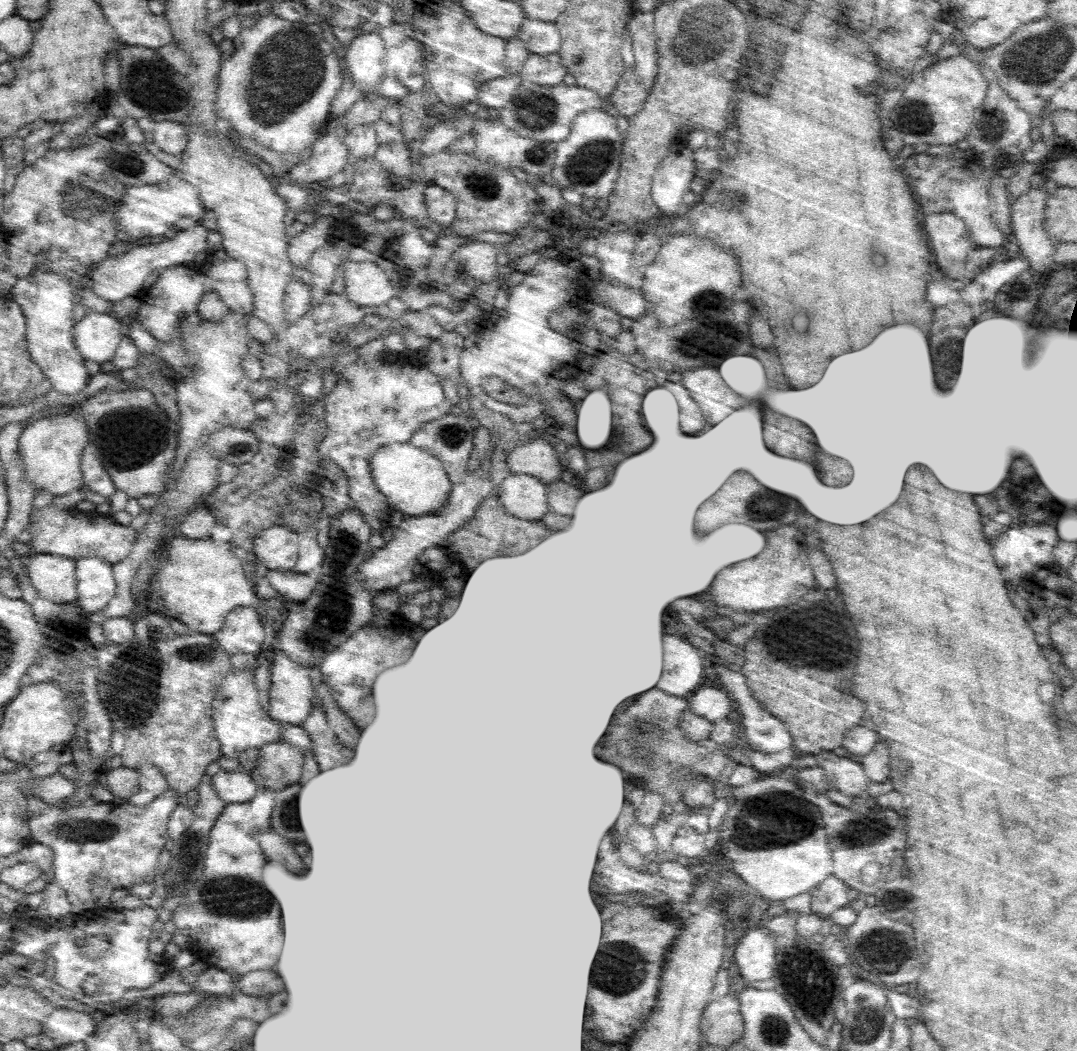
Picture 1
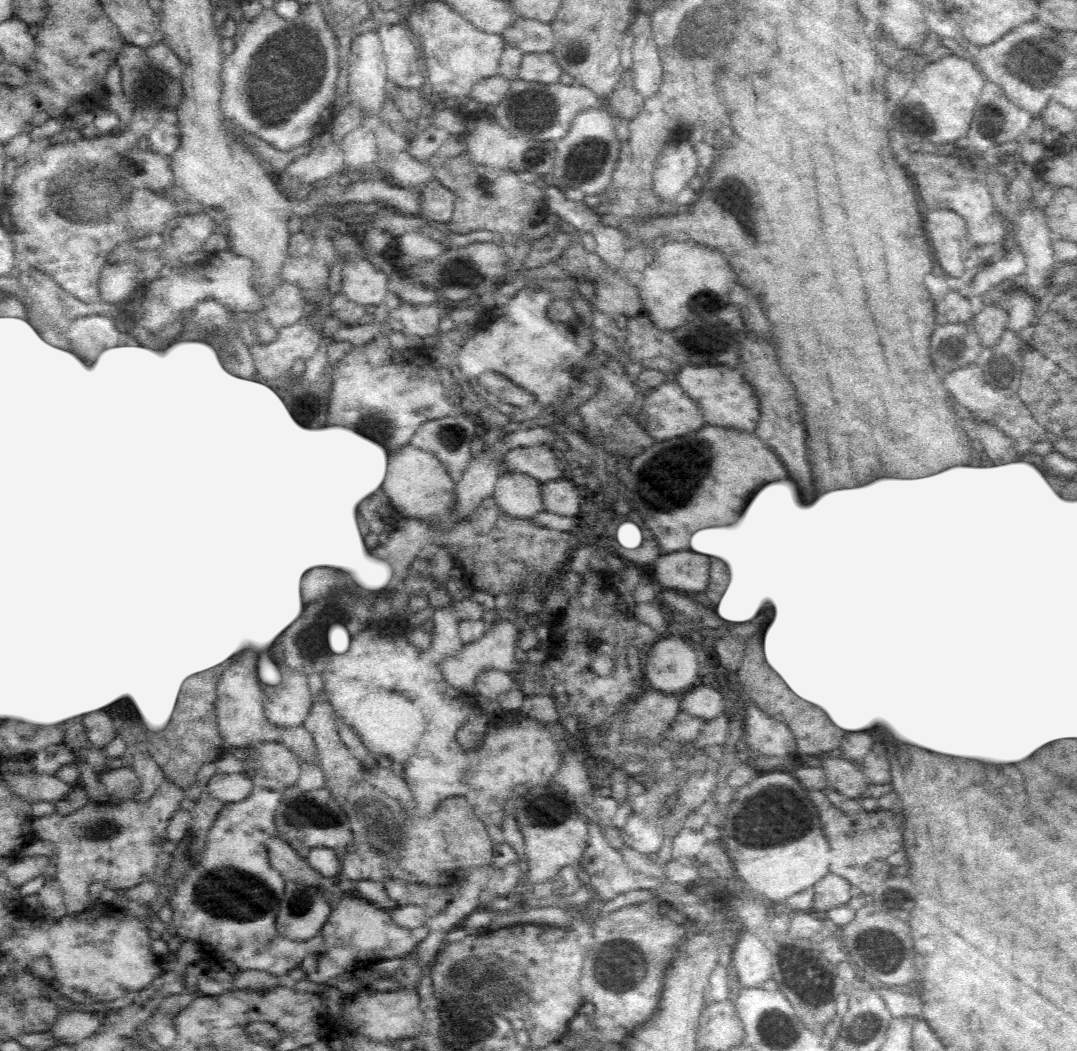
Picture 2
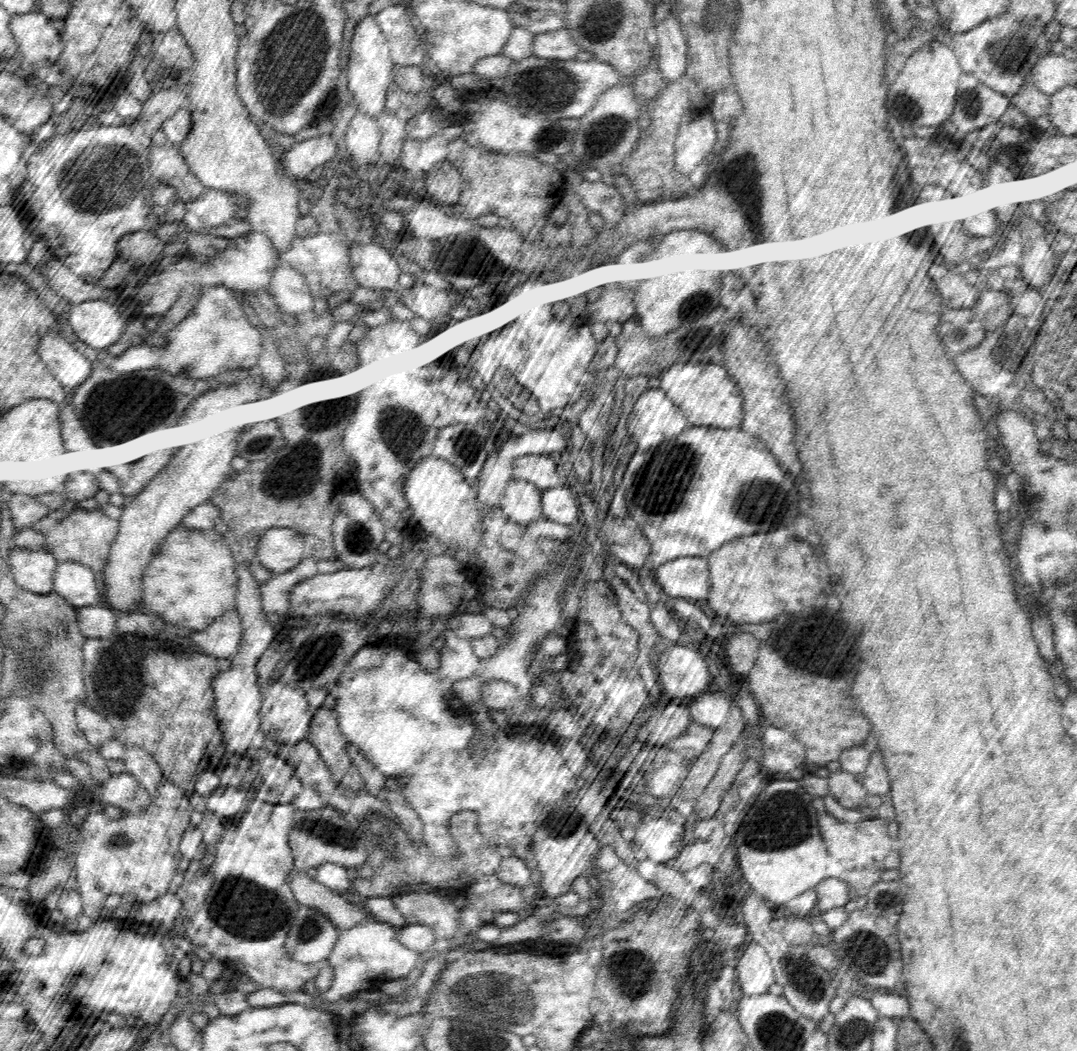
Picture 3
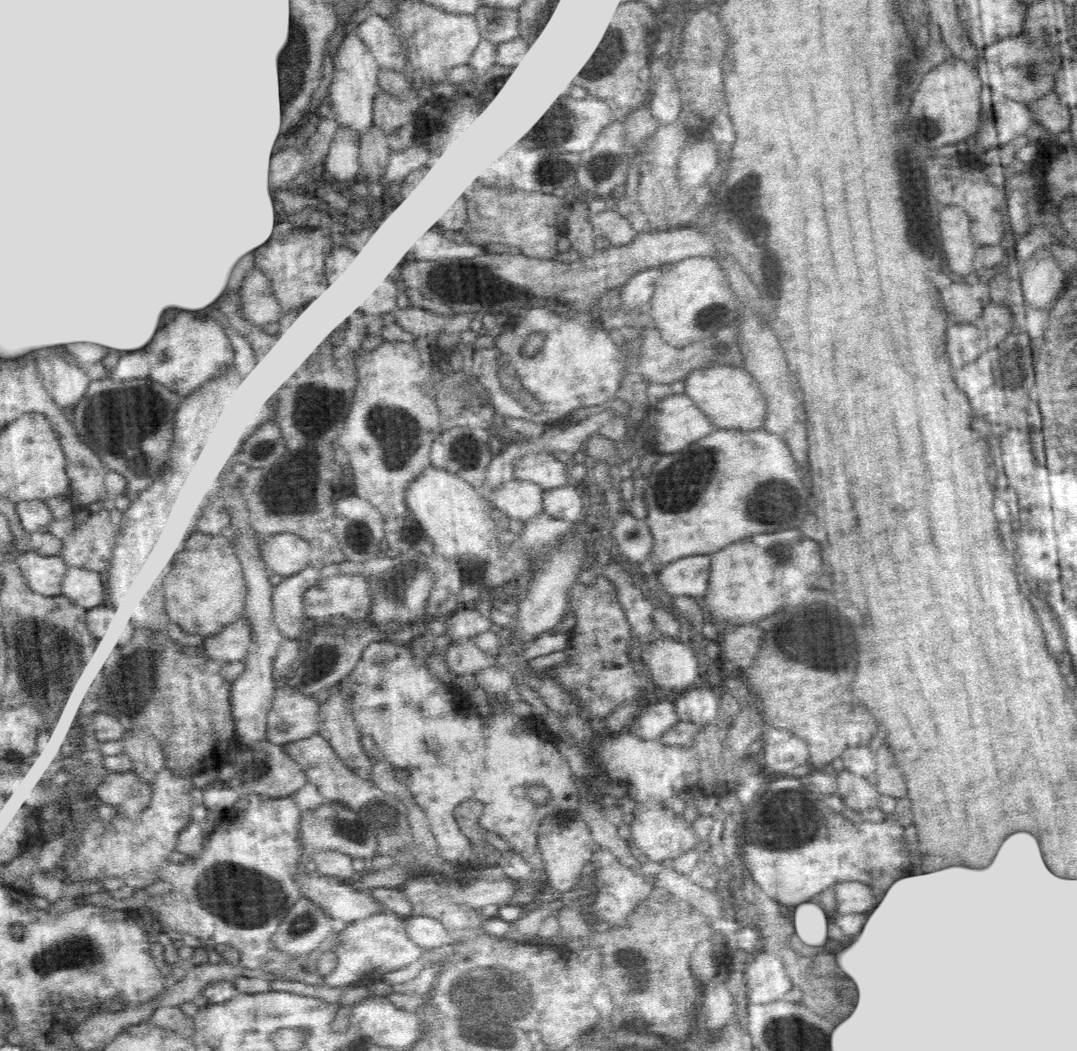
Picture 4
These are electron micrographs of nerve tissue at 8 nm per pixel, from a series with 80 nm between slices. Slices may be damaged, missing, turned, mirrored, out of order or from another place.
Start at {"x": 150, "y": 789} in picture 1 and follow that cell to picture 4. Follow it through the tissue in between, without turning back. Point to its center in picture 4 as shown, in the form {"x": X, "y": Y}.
{"x": 147, "y": 758}

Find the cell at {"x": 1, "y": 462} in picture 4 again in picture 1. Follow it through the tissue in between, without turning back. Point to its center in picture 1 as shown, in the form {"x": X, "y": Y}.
{"x": 52, "y": 449}

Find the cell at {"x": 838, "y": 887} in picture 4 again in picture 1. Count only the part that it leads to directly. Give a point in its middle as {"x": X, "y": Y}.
{"x": 832, "y": 895}

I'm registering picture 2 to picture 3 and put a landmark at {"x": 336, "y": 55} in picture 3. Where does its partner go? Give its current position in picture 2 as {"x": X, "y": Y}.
{"x": 332, "y": 72}

